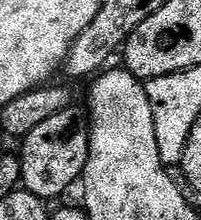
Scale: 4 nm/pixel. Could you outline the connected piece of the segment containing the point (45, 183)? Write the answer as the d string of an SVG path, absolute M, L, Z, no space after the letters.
M72 106L61 110L61 114L53 114L53 118L41 122L41 126L37 126L37 130L33 130L33 134L22 137L23 152L21 151L19 156L23 175L22 187L34 196L40 196L44 202L51 202L54 196L61 195L74 180L76 183L82 177L87 165L87 155L91 153L91 129L88 117L84 113L82 116L77 108Z

